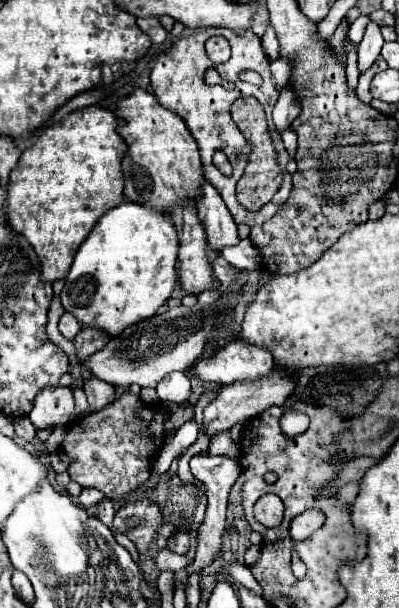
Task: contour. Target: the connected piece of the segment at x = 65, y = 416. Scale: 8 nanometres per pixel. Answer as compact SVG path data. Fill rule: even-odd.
M69 387L43 389L35 399L35 407L29 413L35 429L53 429L55 425L67 425L75 419L73 393Z

